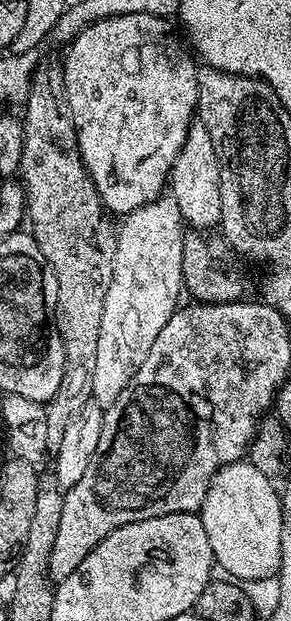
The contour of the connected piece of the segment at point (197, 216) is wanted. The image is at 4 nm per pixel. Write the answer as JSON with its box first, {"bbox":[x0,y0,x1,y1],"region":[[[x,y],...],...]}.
{"bbox":[170,123,222,229],"region":[[[199,123],[188,128],[186,143],[178,151],[178,159],[170,174],[170,195],[178,203],[178,211],[189,226],[204,229],[207,225],[219,226],[222,215],[222,191],[220,190],[220,164],[214,155],[214,143],[210,143],[210,131]]]}

